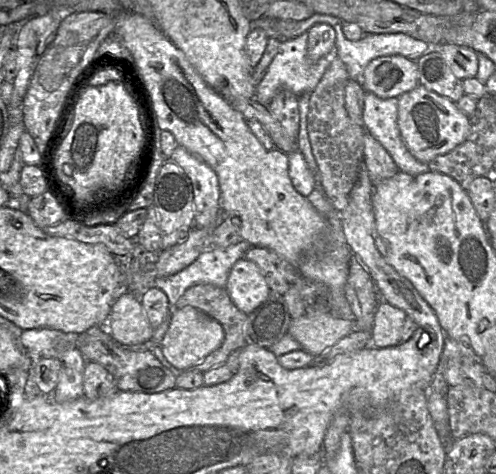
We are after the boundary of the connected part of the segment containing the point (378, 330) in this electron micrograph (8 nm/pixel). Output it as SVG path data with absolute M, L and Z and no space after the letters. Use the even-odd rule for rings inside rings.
M381 301L372 326L372 346L388 348L400 343L400 336L407 314L386 301Z

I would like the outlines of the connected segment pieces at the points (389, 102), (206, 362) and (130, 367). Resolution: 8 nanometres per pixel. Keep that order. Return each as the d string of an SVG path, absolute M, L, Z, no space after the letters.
M366 92L362 124L390 154L399 171L418 175L430 171L427 163L417 160L407 149L397 124L398 97L382 99Z
M198 284L188 288L175 304L177 309L194 307L204 312L209 317L218 321L224 330L224 340L221 346L209 354L200 363L189 368L190 370L206 372L211 368L225 364L229 355L240 350L246 345L246 330L248 315L240 311L231 300L226 288L220 288L211 284Z
M106 325L94 326L77 337L77 348L87 362L102 364L114 377L120 391L154 394L175 387L176 378L148 349L134 350L117 342Z

